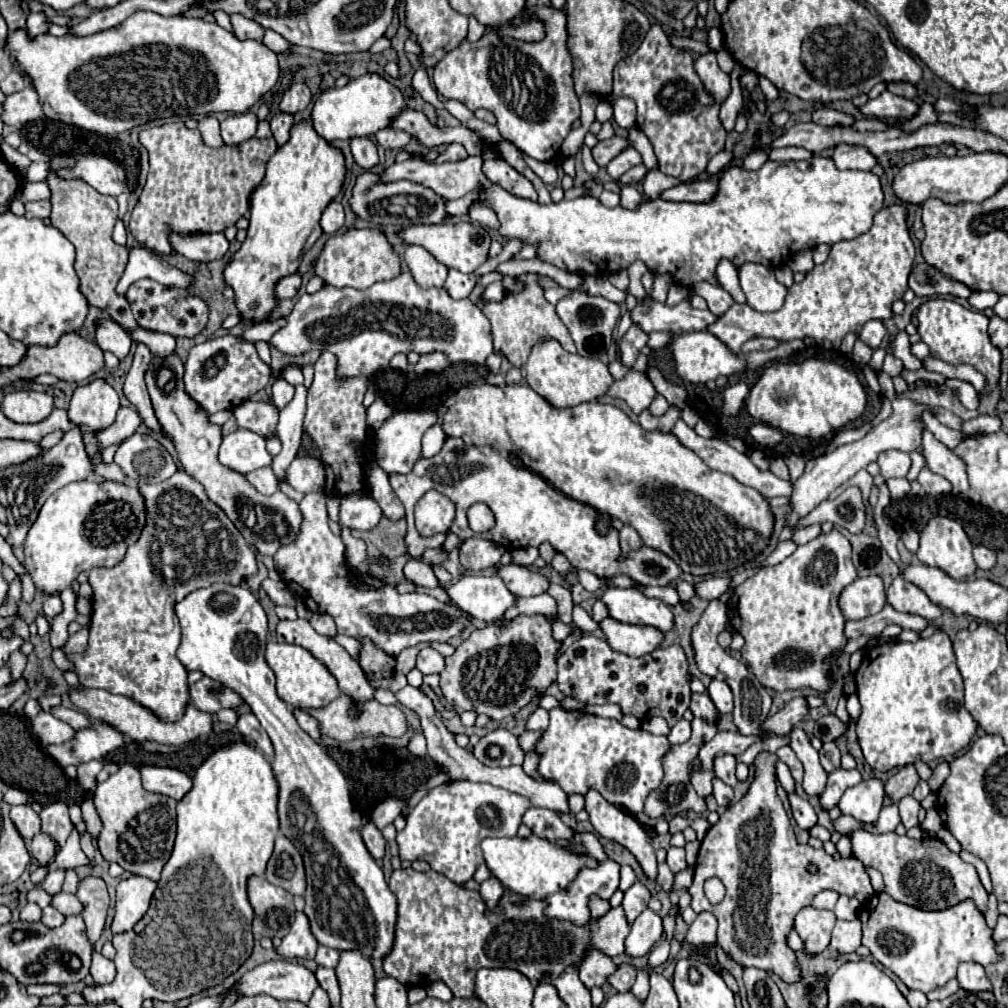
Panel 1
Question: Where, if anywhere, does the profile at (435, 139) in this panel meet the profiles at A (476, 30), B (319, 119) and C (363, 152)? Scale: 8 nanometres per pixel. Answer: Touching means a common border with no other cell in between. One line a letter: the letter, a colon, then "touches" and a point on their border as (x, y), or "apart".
A: apart
B: touches (397, 115)
C: apart

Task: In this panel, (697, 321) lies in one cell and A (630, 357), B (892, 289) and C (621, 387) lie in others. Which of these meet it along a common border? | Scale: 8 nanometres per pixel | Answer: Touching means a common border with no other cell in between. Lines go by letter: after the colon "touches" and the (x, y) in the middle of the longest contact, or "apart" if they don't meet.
A: touches (641, 327)
B: touches (713, 323)
C: apart

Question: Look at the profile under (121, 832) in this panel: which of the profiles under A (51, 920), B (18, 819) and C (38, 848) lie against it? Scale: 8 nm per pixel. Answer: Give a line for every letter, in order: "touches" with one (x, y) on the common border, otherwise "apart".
A: apart
B: apart
C: apart

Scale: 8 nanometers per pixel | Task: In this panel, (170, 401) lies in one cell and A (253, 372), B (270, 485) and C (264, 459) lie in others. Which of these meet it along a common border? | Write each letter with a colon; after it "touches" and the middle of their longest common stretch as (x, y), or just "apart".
A: touches (189, 393)
B: touches (257, 489)
C: touches (226, 464)

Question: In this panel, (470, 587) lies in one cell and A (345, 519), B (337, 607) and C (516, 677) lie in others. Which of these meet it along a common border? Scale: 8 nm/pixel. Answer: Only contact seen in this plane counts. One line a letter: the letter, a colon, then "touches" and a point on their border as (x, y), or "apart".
A: apart
B: touches (460, 608)
C: touches (495, 623)

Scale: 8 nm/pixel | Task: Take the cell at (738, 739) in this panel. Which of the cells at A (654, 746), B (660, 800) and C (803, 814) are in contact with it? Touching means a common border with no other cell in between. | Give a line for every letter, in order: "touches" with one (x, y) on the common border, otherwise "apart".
A: apart
B: touches (706, 742)
C: apart

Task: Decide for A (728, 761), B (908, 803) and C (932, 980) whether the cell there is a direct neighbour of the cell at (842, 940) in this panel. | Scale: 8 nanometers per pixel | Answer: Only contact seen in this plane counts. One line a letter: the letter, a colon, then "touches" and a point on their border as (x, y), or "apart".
A: apart
B: apart
C: touches (861, 929)

